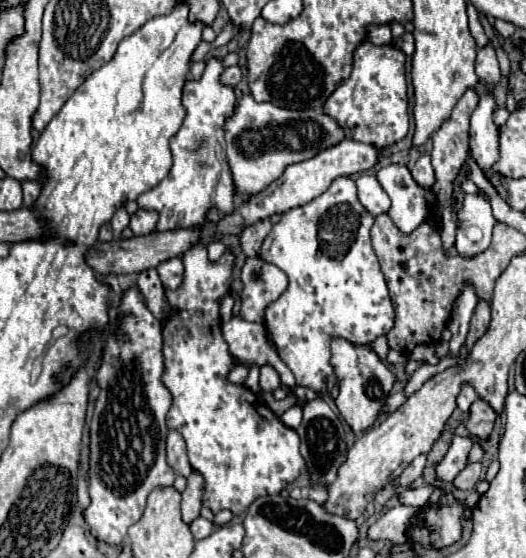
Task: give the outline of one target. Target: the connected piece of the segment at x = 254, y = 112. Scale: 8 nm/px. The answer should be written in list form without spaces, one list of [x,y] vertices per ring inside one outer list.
[[[251,95],[241,97],[233,115],[227,117],[223,131],[237,195],[255,195],[263,191],[279,179],[289,165],[311,159],[315,153],[339,143],[345,137],[343,129],[319,111],[291,111],[273,103],[257,103]]]

